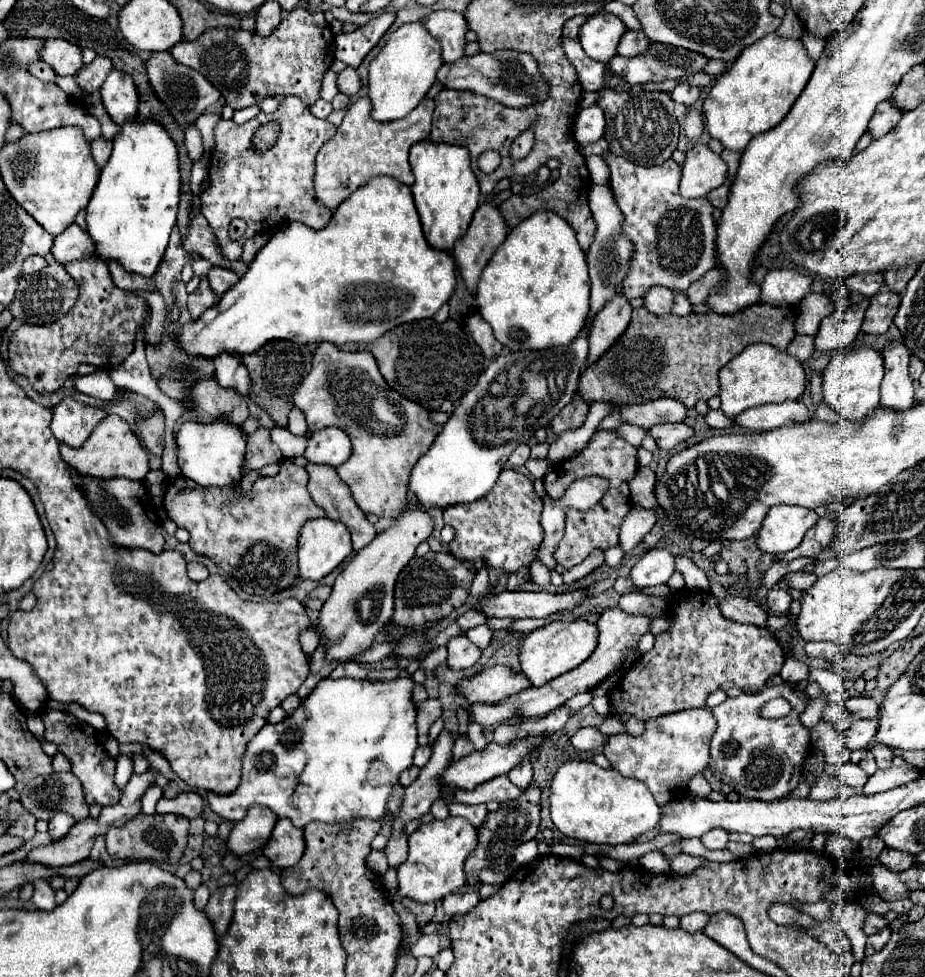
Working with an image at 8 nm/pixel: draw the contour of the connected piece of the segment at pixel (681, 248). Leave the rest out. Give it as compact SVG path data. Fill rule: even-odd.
M612 152L602 154L602 158L610 170L614 198L624 212L624 236L636 246L628 278L622 286L624 296L628 300L642 298L652 286L684 292L716 266L716 222L712 218L712 204L708 198L688 200L680 196L680 166L674 160L666 160L662 166L642 168ZM662 218L664 224L660 224Z

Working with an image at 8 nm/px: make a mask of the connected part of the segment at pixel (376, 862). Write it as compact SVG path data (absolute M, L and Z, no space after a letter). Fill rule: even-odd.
M372 850L366 858L366 864L376 874L384 874L388 870L388 862L386 862L386 856L382 854L382 850Z

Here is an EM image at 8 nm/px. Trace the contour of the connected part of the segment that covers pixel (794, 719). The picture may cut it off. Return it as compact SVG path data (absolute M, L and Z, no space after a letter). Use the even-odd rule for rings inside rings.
M780 684L780 686L768 686L764 690L760 690L758 694L740 694L734 698L726 698L722 704L714 706L714 718L718 720L718 728L712 736L710 742L710 770L714 774L716 780L720 780L722 784L730 784L740 796L748 798L748 800L778 800L784 798L786 794L790 794L796 786L798 780L802 776L802 764L808 756L810 750L810 732L800 724L800 714L806 708L806 696L794 692L788 684ZM772 698L786 698L792 704L792 712L780 720L764 720L758 716L758 708L772 700Z

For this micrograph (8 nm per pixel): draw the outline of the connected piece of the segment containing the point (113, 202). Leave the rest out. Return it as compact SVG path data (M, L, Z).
M154 120L126 122L122 126L122 132L114 138L112 156L108 164L102 168L98 186L86 206L86 224L88 224L88 234L96 248L96 258L104 262L114 260L126 272L152 278L168 248L168 238L172 226L176 224L178 200L180 200L180 170L178 170L176 144L168 136L168 132Z

